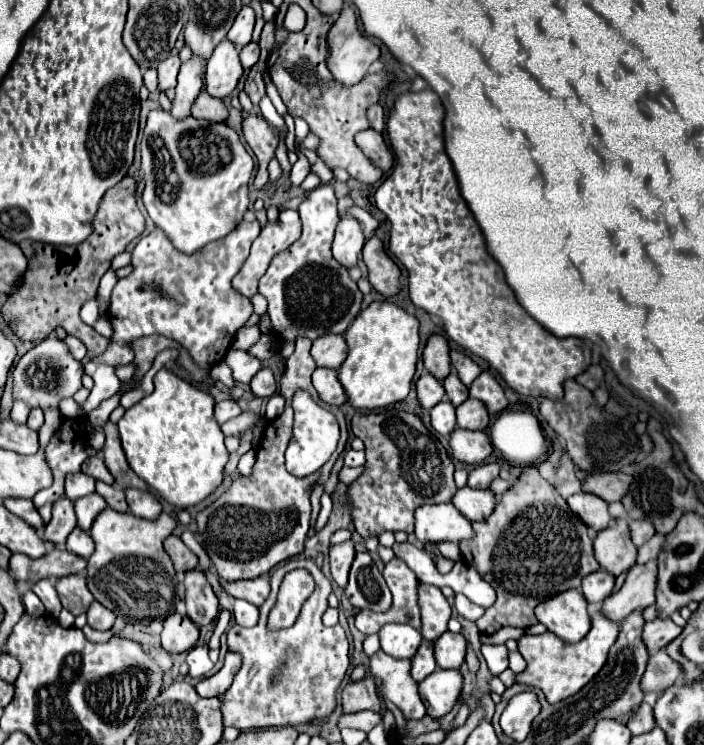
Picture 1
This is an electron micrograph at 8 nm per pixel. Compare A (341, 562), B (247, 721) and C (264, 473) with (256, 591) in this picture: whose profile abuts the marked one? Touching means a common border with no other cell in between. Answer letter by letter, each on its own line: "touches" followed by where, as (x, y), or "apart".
A: apart
B: touches (270, 590)
C: touches (244, 579)

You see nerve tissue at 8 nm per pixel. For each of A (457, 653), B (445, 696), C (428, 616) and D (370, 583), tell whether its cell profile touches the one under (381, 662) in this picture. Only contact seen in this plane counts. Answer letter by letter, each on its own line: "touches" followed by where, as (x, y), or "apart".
A: apart
B: touches (422, 699)
C: apart
D: apart

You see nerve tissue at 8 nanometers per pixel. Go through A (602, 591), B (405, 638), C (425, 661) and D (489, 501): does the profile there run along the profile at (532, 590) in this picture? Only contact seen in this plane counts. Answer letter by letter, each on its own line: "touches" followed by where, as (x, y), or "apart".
A: touches (586, 575)
B: apart
C: apart
D: touches (488, 515)

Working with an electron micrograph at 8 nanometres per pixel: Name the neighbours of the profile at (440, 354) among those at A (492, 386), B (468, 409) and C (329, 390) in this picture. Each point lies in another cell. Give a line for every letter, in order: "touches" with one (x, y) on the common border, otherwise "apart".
A: apart
B: apart
C: apart

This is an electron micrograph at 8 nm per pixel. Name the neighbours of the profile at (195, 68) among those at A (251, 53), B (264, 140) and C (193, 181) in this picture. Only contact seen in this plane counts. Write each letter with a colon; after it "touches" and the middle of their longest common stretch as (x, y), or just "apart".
A: apart
B: apart
C: touches (176, 117)

